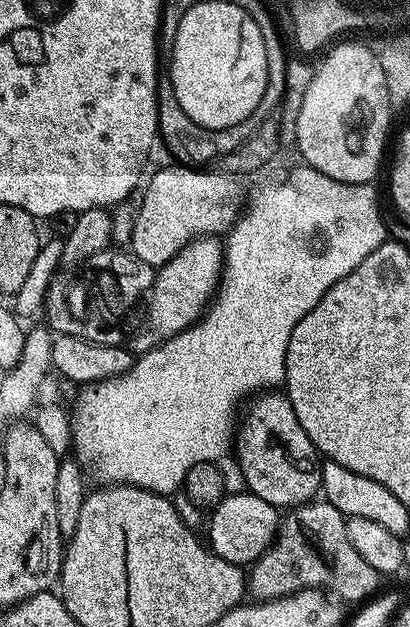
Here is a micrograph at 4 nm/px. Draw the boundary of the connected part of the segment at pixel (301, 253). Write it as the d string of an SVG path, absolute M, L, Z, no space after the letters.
M298 167L293 169L280 184L271 184L268 188L261 189L256 196L254 193L248 199L238 222L230 232L226 233L223 249L223 275L219 277L219 287L215 289L210 305L203 315L190 328L181 330L181 334L177 334L166 340L164 344L158 344L157 347L142 353L132 363L128 372L122 372L120 376L111 376L108 380L88 383L86 385L88 388L80 394L79 401L75 404L75 412L73 410L73 415L70 417L73 452L80 464L86 466L90 471L91 468L95 471L99 482L107 486L131 484L134 488L148 488L150 492L160 492L162 496L170 497L182 489L186 472L195 463L214 461L218 463L223 472L226 491L228 493L244 491L245 485L239 469L239 461L228 455L232 451L233 433L237 428L237 409L252 394L278 389L286 381L285 358L289 350L289 338L293 334L293 326L297 326L297 322L301 322L301 318L305 318L305 314L309 314L309 310L313 310L313 306L317 306L317 302L321 302L321 298L325 298L327 291L338 280L345 278L353 270L357 270L357 266L361 266L361 262L365 262L365 258L369 258L369 254L373 254L373 250L377 250L377 246L381 246L389 236L386 226L383 225L383 216L379 213L379 196L375 193L376 185L374 183L342 184L321 174L316 168Z

